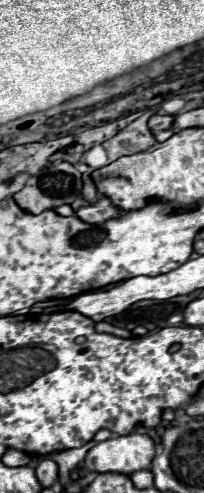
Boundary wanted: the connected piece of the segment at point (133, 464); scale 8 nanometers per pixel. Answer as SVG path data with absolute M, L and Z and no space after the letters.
M129 433L97 443L93 449L89 449L85 465L89 471L97 473L113 471L131 475L135 471L149 469L153 457L155 457L155 441L149 435Z

